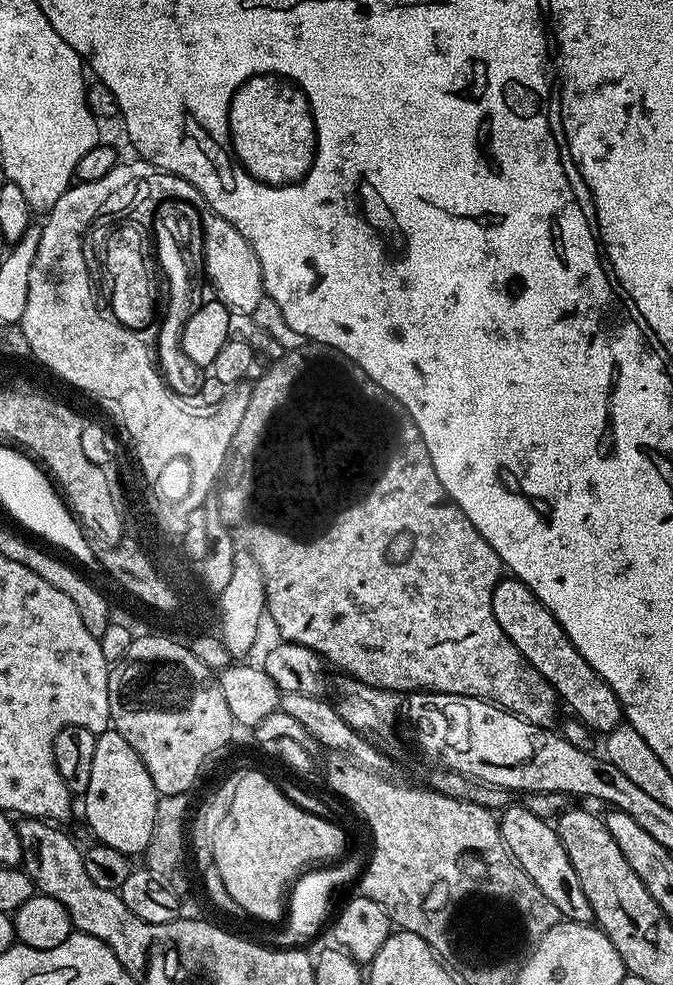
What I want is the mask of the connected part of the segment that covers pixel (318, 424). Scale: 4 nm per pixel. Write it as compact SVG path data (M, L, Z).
M305 343L304 347L297 348L284 354L277 364L272 364L268 368L268 373L256 380L252 385L253 397L250 398L250 404L246 408L242 422L232 440L230 455L227 458L226 467L222 473L222 483L219 485L218 494L224 500L220 504L220 516L225 520L226 528L232 532L234 537L238 538L239 543L254 556L254 560L261 567L261 572L265 580L265 598L267 600L267 615L272 616L272 620L276 623L276 628L281 632L285 641L293 644L306 644L317 650L325 650L324 648L332 648L332 656L336 660L340 660L344 656L344 648L348 648L348 652L356 660L364 663L364 669L358 673L359 679L364 681L370 687L388 689L392 692L407 694L409 692L419 692L421 690L431 690L434 692L449 692L450 694L462 694L463 696L478 696L482 700L491 700L507 708L508 711L523 716L525 720L529 720L531 724L539 724L541 726L555 725L556 711L561 711L562 704L556 695L556 691L550 686L550 682L546 682L546 678L542 678L542 674L538 674L538 670L534 670L534 666L530 666L526 662L526 658L522 658L522 654L518 650L518 646L514 646L514 642L510 642L510 638L506 638L506 634L498 626L498 622L492 617L492 595L494 594L494 586L502 578L502 565L498 554L490 546L490 542L486 542L486 538L482 538L482 534L478 534L478 530L474 526L474 522L470 522L470 518L466 518L466 514L462 514L462 510L456 504L449 500L444 492L442 482L438 482L438 474L434 474L434 462L430 462L430 454L426 450L426 446L420 441L420 431L414 422L414 418L410 418L410 414L404 407L398 403L386 390L382 390L382 386L378 386L378 382L374 382L374 378L370 378L352 361L346 358L338 350L328 348L324 344Z

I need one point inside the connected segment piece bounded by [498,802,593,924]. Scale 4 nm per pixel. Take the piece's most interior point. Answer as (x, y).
(533, 843)

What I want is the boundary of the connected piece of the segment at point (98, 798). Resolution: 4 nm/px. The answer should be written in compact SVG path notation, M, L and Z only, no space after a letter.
M114 730L97 735L94 767L90 769L90 786L82 793L84 816L99 843L125 852L130 858L143 853L156 825L158 793L139 754Z

